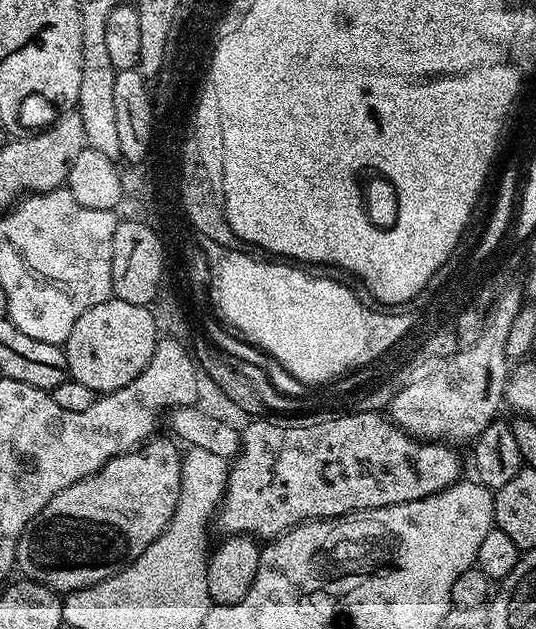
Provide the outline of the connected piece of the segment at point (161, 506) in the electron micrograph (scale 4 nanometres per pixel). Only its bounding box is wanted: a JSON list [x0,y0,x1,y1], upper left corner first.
[16,436,182,595]

